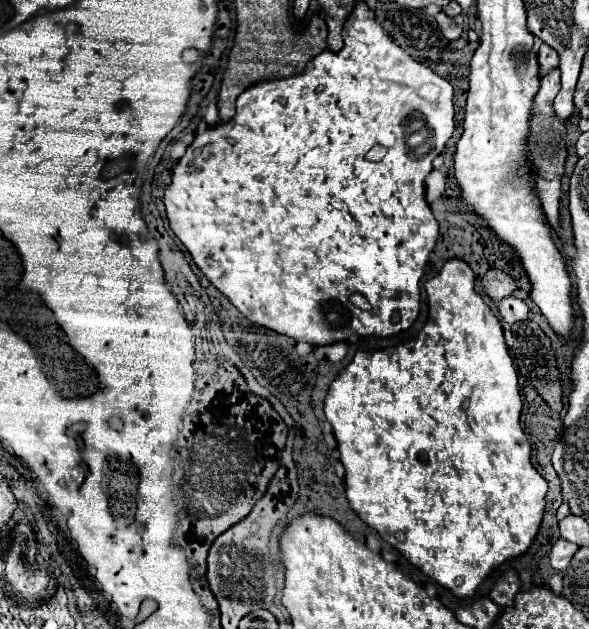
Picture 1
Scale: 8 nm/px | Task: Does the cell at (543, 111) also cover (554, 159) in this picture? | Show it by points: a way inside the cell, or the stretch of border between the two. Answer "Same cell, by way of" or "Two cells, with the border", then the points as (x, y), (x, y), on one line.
Same cell, by way of (544, 135)

